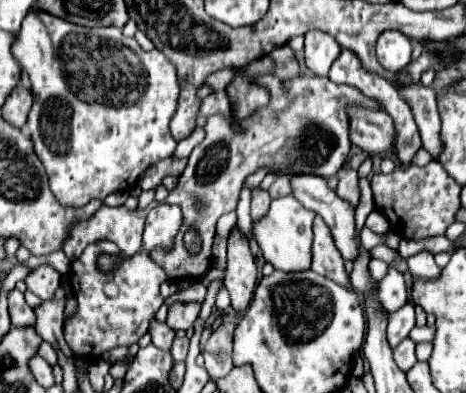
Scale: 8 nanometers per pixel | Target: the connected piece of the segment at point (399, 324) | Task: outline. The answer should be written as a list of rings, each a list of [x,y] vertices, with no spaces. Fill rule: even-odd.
[[[406,302],[402,308],[398,308],[398,312],[392,312],[388,316],[386,335],[390,346],[394,348],[400,344],[409,336],[412,328],[414,328],[414,306]]]

